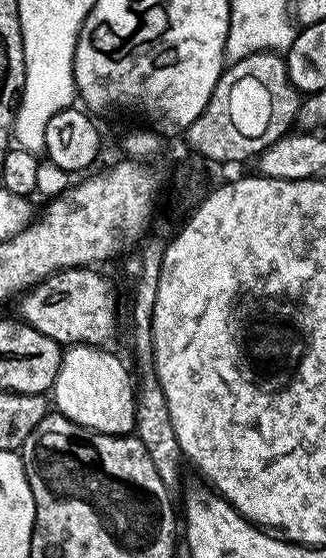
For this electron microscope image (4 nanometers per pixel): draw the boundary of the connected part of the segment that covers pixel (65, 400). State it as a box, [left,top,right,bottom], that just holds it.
[52,345,136,435]

